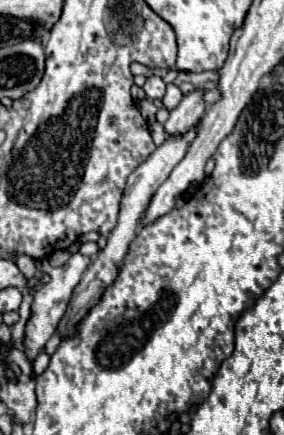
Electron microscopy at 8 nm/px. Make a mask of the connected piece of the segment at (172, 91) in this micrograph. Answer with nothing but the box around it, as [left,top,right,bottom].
[161,85,183,111]

